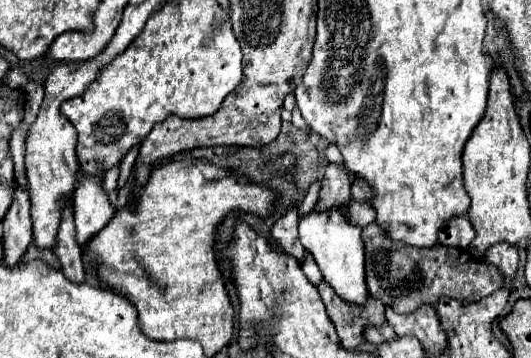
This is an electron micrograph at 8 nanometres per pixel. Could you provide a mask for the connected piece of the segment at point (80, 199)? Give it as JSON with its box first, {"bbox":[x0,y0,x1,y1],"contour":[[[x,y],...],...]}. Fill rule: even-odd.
{"bbox":[74,175,114,249],"contour":[[[80,175],[74,191],[74,223],[76,239],[84,249],[86,243],[108,225],[114,215],[114,207],[108,201],[108,193],[102,189],[102,175],[84,177]]]}

